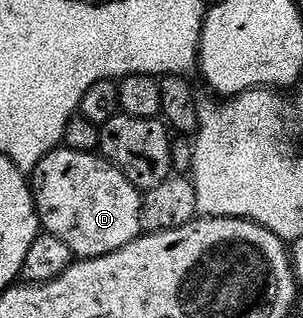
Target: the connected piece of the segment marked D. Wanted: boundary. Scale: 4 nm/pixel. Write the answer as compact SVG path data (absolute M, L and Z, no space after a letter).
M58 146L48 152L35 169L35 199L44 231L67 242L74 257L83 260L94 260L96 256L106 256L125 248L143 232L142 193L100 154L80 152L68 146Z

